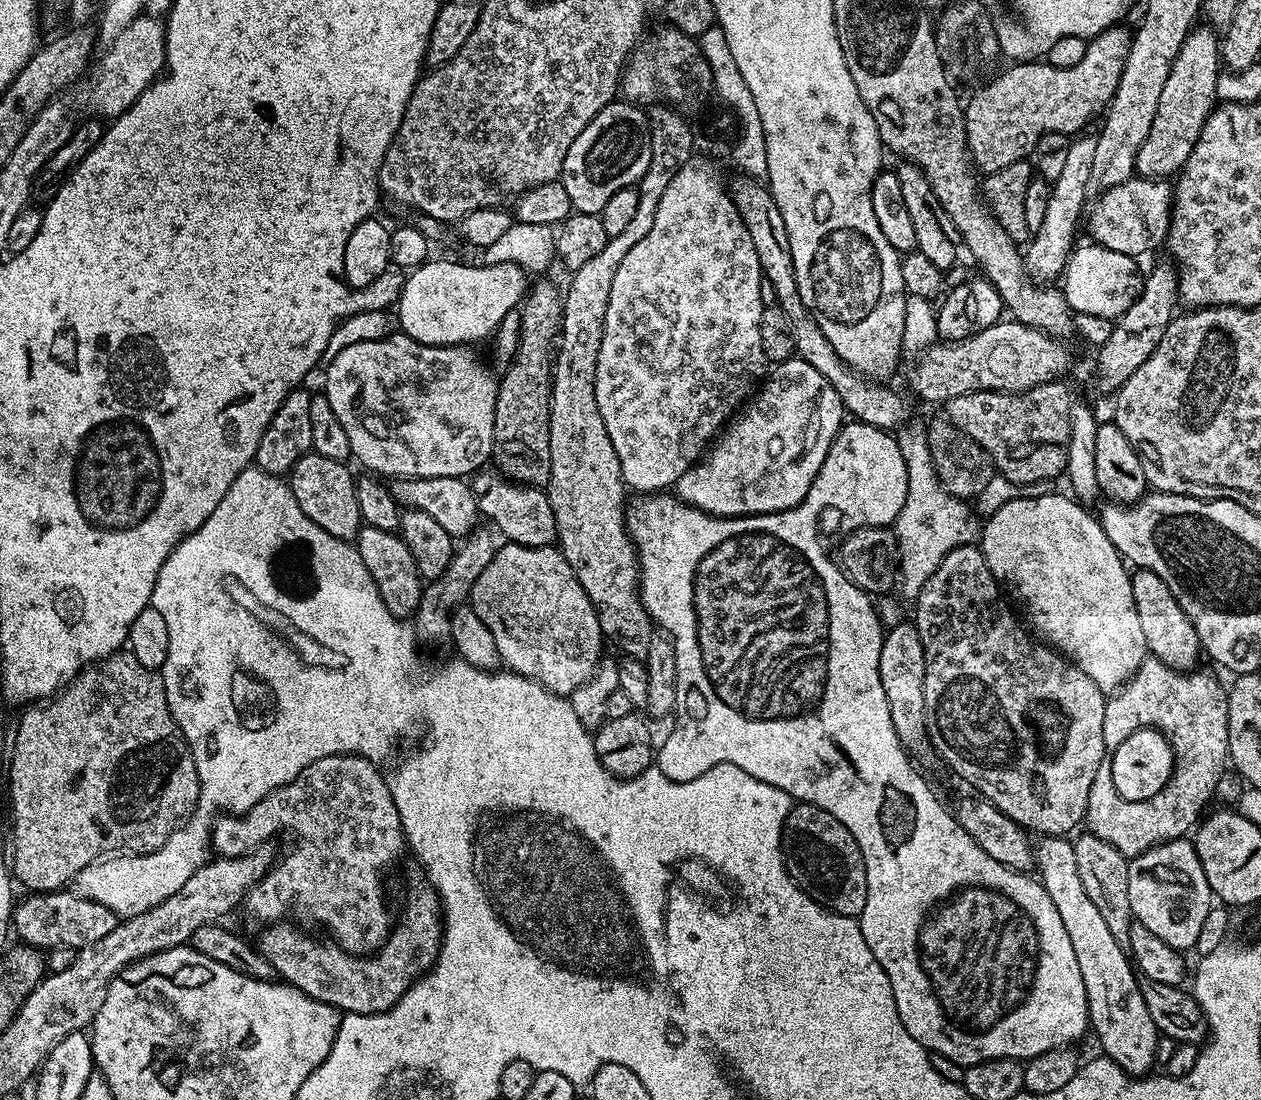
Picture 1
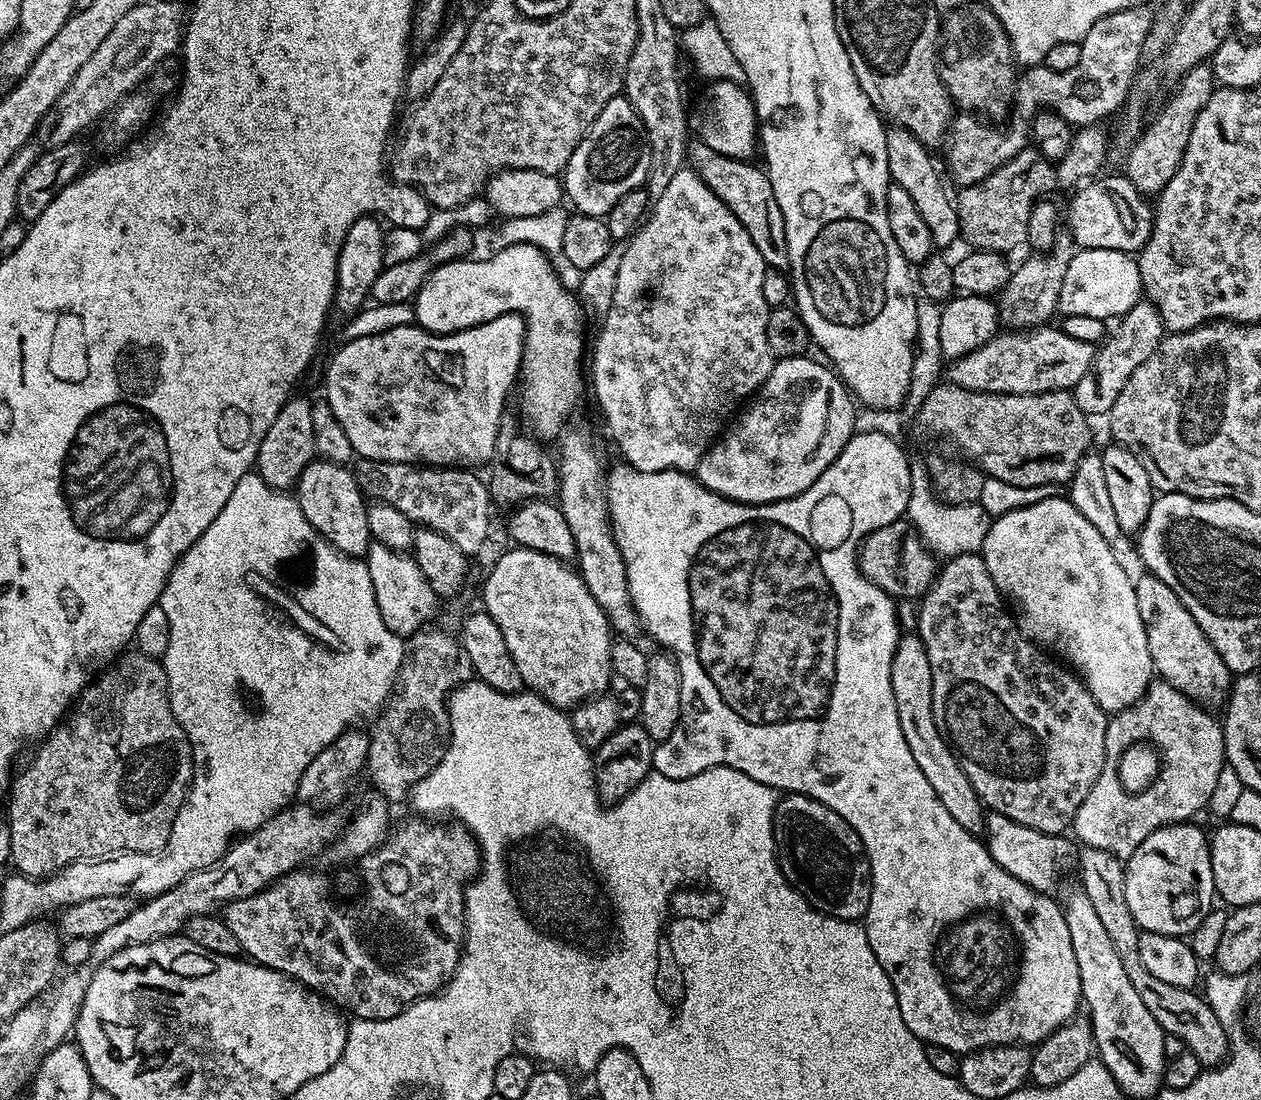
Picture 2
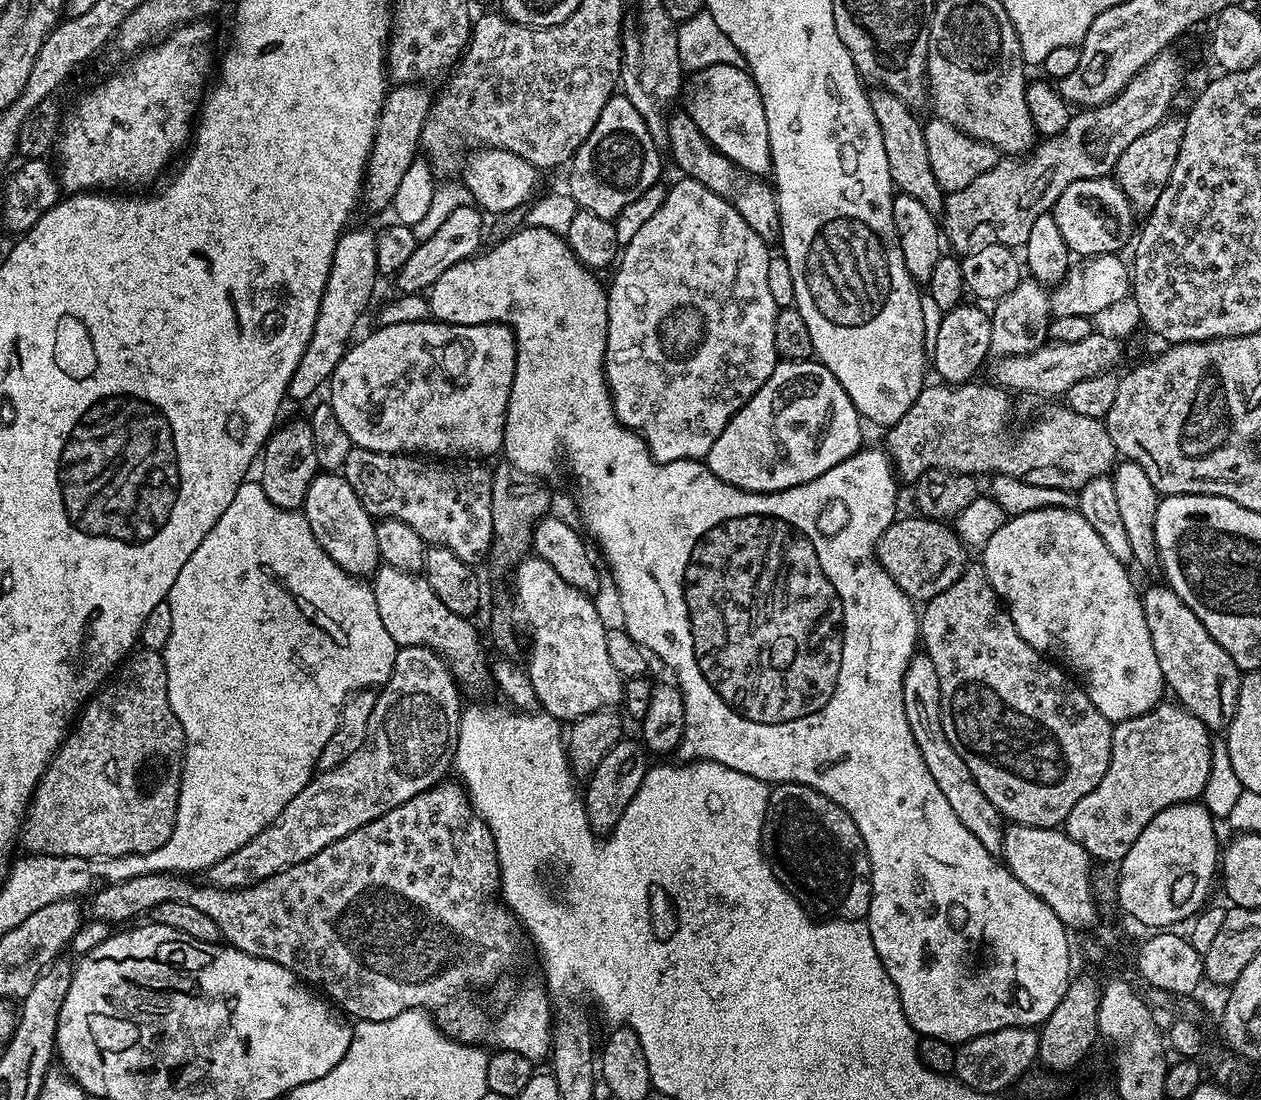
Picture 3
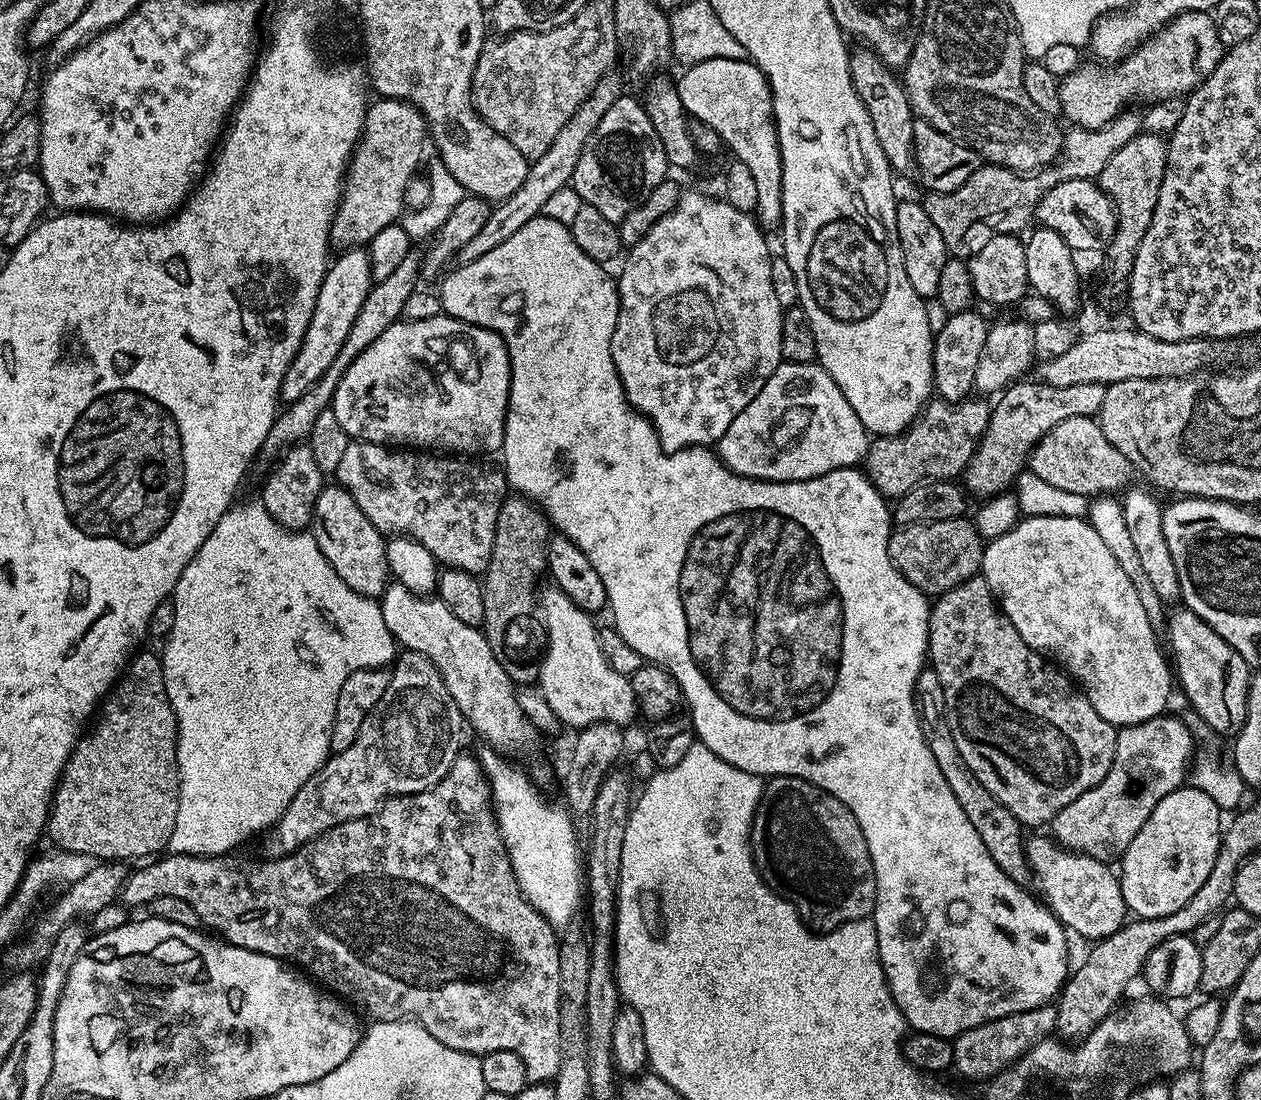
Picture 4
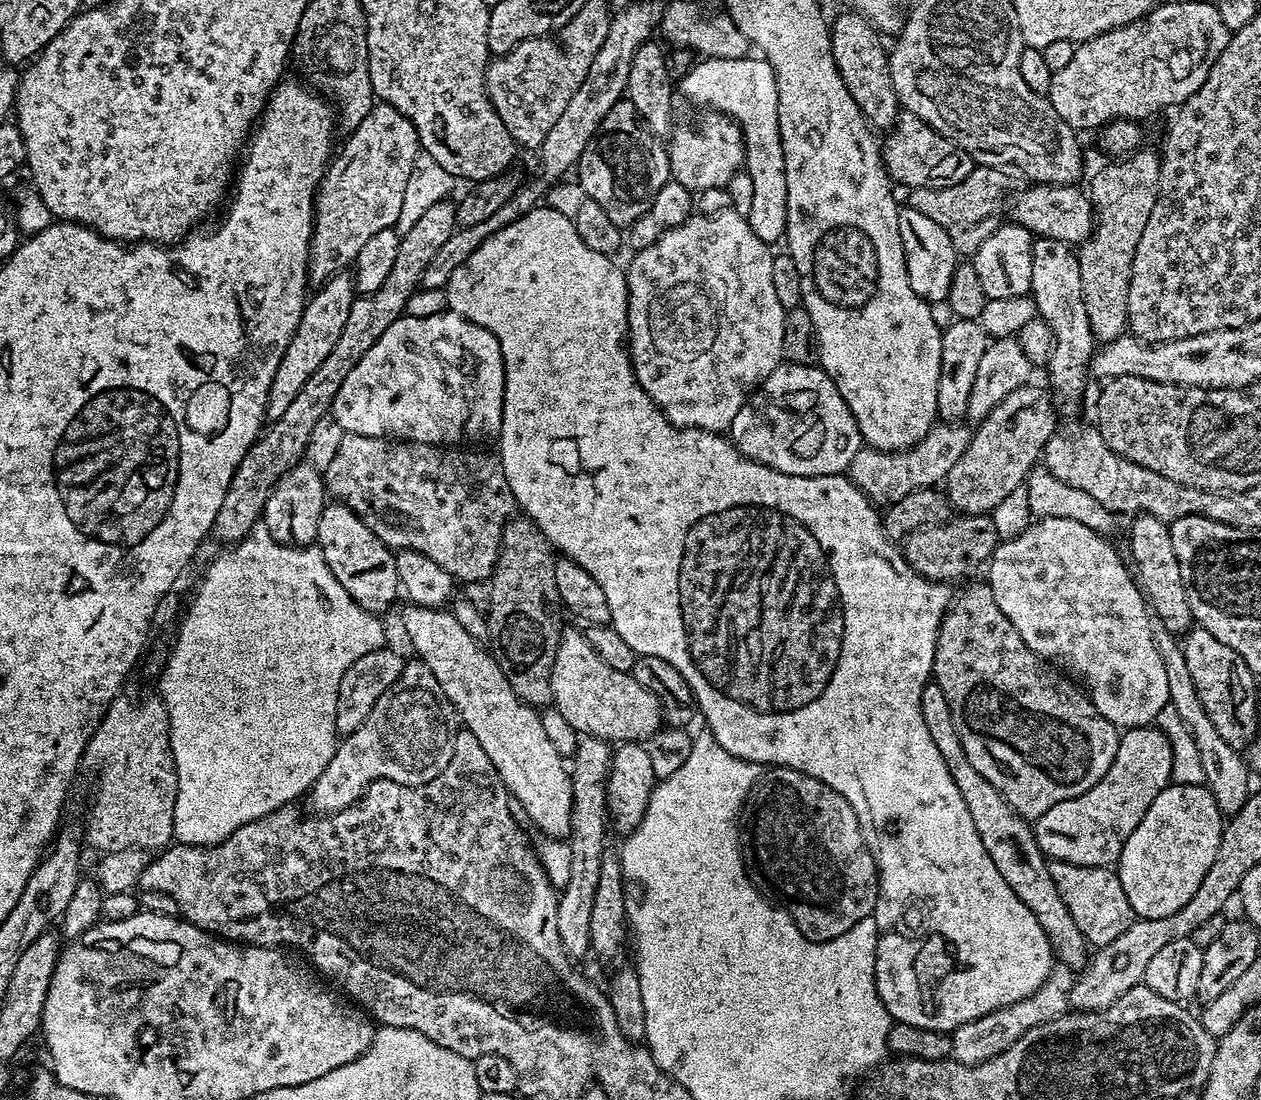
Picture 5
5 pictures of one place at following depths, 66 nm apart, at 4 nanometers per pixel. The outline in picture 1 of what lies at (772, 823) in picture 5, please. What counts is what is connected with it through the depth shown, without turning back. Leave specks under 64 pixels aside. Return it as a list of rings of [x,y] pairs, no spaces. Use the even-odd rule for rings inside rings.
[[[797,803],[791,810],[784,823],[784,865],[792,875],[792,880],[805,892],[811,900],[816,900],[830,912],[839,916],[859,918],[866,906],[866,862],[862,858],[862,850],[858,842],[854,842],[854,834],[834,818],[834,814],[826,814],[813,804]]]

